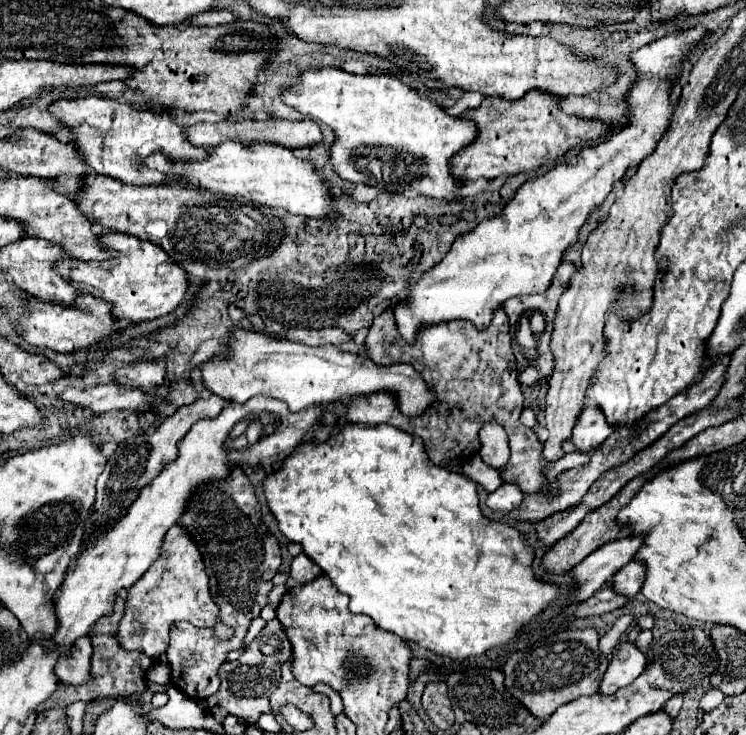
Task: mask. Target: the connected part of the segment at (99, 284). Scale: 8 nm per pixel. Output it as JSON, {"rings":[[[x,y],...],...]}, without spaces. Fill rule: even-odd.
{"rings":[[[106,232],[100,236],[100,246],[104,246],[104,250],[116,252],[116,256],[104,262],[76,262],[66,258],[56,262],[54,272],[68,280],[76,290],[110,302],[110,314],[116,320],[152,320],[172,312],[184,300],[188,288],[186,274],[164,254],[164,250],[160,250],[160,246],[120,232]]]}

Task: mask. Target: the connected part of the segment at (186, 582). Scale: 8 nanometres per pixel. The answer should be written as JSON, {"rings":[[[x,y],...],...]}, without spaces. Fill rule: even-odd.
{"rings":[[[172,526],[162,540],[160,556],[152,564],[152,570],[128,590],[126,610],[118,624],[118,642],[124,650],[138,650],[150,660],[160,660],[168,648],[170,624],[176,620],[188,620],[198,628],[210,628],[220,642],[234,636],[234,628],[220,622],[218,606],[210,598],[208,576],[200,552],[196,552],[196,544],[192,544],[192,538],[188,538],[184,530]]]}

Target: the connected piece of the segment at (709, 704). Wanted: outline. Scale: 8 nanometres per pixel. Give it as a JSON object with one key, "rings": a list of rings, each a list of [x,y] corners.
{"rings":[[[712,688],[712,690],[708,690],[708,692],[702,696],[700,704],[702,704],[704,710],[712,710],[712,708],[716,708],[722,700],[724,700],[724,694],[720,694],[720,690]]]}

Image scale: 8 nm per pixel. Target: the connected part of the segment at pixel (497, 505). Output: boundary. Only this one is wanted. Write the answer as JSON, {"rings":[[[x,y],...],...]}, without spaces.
{"rings":[[[504,482],[500,488],[496,488],[488,498],[486,498],[486,506],[492,510],[502,510],[502,512],[510,512],[514,508],[518,508],[522,504],[522,492],[518,486],[512,486],[508,482]]]}

